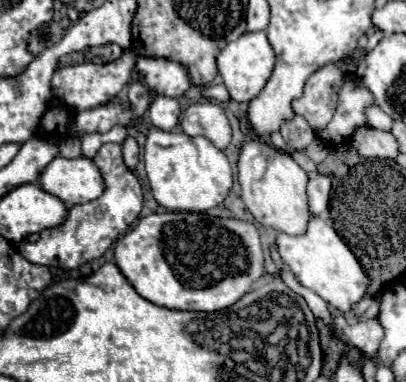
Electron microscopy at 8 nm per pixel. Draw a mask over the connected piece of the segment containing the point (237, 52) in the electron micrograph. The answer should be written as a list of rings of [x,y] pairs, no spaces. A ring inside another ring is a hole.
[[[254,31],[254,33],[244,33],[240,39],[228,43],[224,51],[218,55],[218,71],[224,79],[226,89],[230,91],[230,97],[234,101],[252,101],[268,83],[274,67],[274,51],[272,45],[268,43],[266,31]]]

